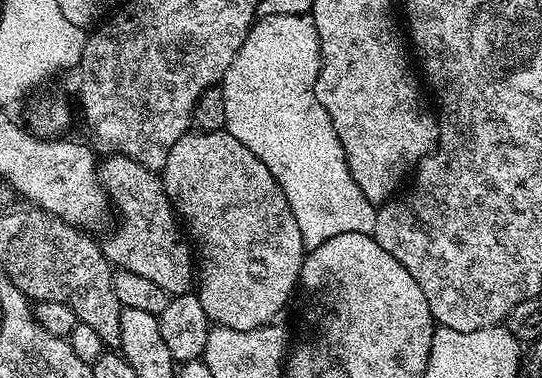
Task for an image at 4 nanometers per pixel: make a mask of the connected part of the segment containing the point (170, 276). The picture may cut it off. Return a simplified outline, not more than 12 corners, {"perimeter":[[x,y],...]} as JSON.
{"perimeter":[[125,155],[99,164],[120,224],[102,239],[121,271],[171,295],[194,251],[163,178]]}

